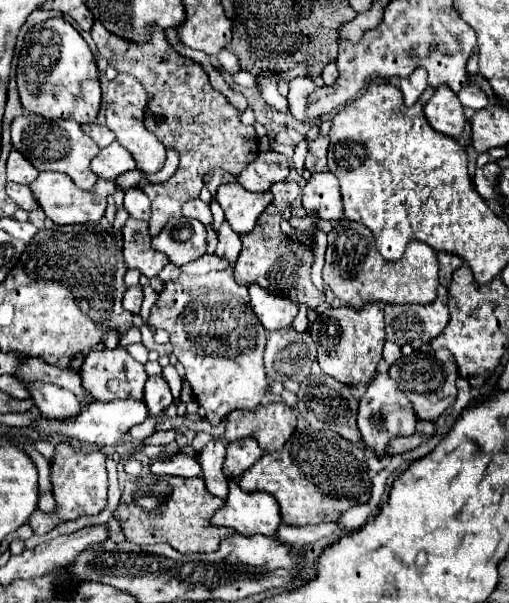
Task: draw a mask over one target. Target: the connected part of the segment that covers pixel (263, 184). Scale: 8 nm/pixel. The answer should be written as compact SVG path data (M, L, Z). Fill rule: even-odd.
M262 151L256 157L256 161L252 161L252 165L244 169L244 173L240 173L238 183L244 185L248 191L264 193L274 183L286 181L288 173L290 173L290 163L286 155L278 151Z

